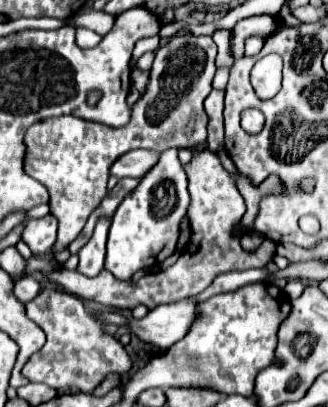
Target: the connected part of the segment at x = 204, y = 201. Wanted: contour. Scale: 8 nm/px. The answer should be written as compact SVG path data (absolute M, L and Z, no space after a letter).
M203 149L201 153L193 155L191 163L185 167L189 177L189 193L191 193L191 205L189 205L189 219L191 219L191 241L177 259L175 265L159 271L159 273L147 273L139 281L119 281L109 271L101 271L97 277L85 277L77 271L59 269L49 273L47 277L61 285L65 291L81 297L91 299L101 305L113 307L113 309L135 309L137 305L145 305L147 309L153 309L163 303L181 301L187 297L199 295L203 289L207 289L213 279L221 273L229 271L245 271L245 269L263 269L273 259L277 245L273 245L269 239L261 243L255 251L245 251L241 247L241 237L237 235L237 225L245 213L245 201L229 177L229 173L223 169L219 157L211 153L209 149Z

